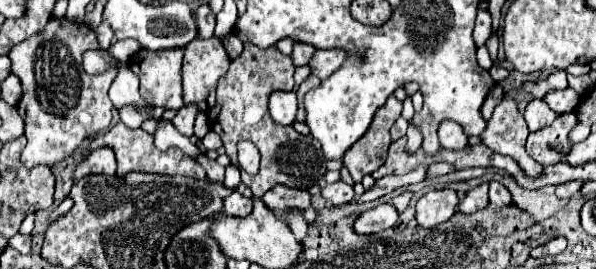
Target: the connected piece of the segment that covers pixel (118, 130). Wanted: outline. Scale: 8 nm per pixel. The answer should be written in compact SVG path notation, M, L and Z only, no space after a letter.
M121 121L111 127L107 133L97 135L91 145L89 145L89 153L99 149L99 147L109 147L115 153L117 159L117 175L123 177L131 171L147 171L147 173L163 173L163 175L185 175L185 177L193 177L193 179L205 179L205 169L191 159L189 155L185 155L179 149L167 149L167 151L157 151L157 147L153 145L153 139L149 133L145 133L143 129L129 129L125 127Z

